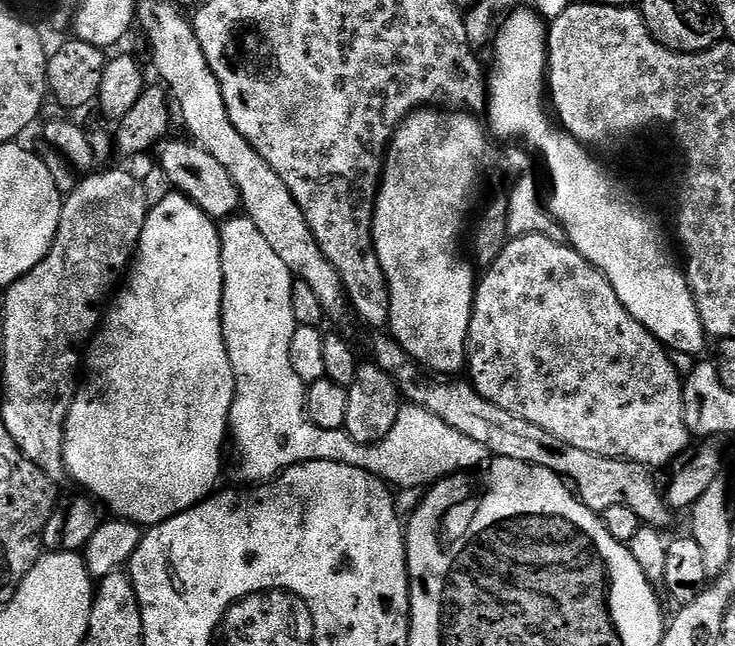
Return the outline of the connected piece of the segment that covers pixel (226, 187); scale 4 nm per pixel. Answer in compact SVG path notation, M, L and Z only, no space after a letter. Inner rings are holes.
M172 139L161 140L158 153L160 152L160 168L164 171L165 178L176 187L173 189L179 195L193 200L211 220L217 222L231 220L242 208L240 191L234 178L230 178L230 173L218 163L218 158L214 158L214 154L202 150L195 142Z

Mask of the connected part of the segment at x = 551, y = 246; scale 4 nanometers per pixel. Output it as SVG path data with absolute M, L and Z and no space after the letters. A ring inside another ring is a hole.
M517 236L509 239L496 261L487 265L485 272L488 273L479 277L476 286L466 361L470 383L478 390L478 394L482 394L482 398L494 402L494 406L502 406L502 410L510 410L510 414L518 414L518 418L526 418L526 422L534 422L534 426L542 426L542 430L550 430L550 434L562 438L562 442L570 446L578 446L578 450L590 450L590 454L638 462L653 470L660 470L663 464L678 459L687 450L690 433L684 412L682 374L674 366L669 349L654 334L650 334L650 330L646 330L646 326L638 322L638 318L634 318L630 310L622 306L622 302L618 302L618 294L614 294L614 286L610 286L606 274L586 262L586 258L575 252L571 244L559 244L552 236Z

